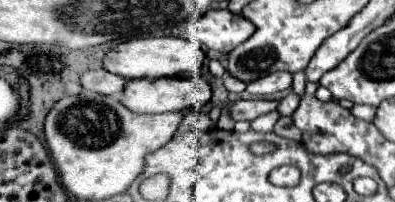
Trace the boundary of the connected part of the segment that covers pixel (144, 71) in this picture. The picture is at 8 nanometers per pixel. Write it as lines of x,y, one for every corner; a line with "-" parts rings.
138,36
122,42
112,48
104,58
104,68
108,72
132,78
162,78
162,76
176,76
182,72
198,70
204,64
204,50
200,44
174,36

